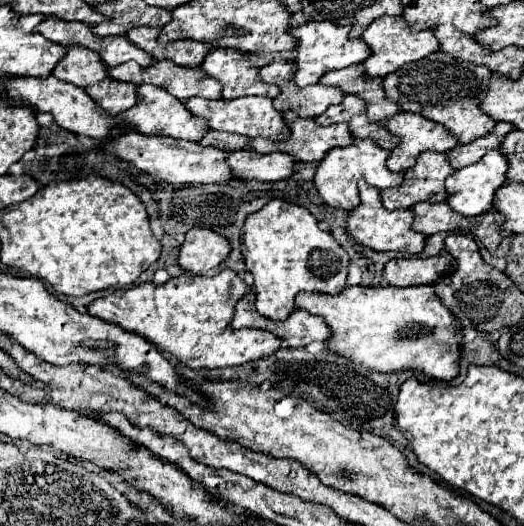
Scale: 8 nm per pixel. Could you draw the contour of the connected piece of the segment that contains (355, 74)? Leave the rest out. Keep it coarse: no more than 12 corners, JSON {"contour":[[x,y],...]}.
{"contour":[[363,65],[329,71],[323,85],[359,93],[369,77]]}

